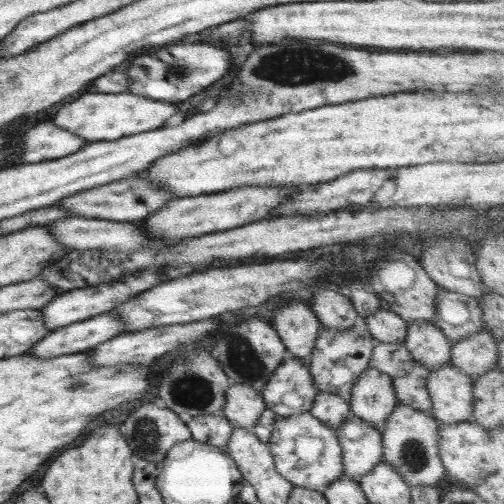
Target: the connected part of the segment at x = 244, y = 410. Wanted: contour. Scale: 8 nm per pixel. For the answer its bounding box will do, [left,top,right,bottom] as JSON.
[222,383,266,430]

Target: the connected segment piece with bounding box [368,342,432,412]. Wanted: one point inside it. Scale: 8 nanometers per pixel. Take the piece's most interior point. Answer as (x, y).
(409, 378)

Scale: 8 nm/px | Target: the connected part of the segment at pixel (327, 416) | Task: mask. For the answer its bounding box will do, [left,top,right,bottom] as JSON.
[309,390,351,431]

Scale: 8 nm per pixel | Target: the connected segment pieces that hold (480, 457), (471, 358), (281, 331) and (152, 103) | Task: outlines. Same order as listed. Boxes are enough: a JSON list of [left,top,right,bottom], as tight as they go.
[[439,419,494,486],[450,328,499,380],[270,298,322,361],[54,93,180,143]]

